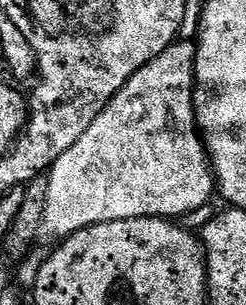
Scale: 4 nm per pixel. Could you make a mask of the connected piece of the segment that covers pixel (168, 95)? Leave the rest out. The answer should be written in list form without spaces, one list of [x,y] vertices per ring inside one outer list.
[[[177,40],[173,42],[162,56],[150,60],[146,68],[134,72],[125,86],[106,104],[106,108],[86,128],[82,140],[70,148],[70,152],[62,152],[62,156],[54,163],[48,179],[48,195],[46,196],[46,216],[44,217],[43,233],[49,234],[56,240],[69,238],[74,232],[84,230],[87,226],[97,226],[103,222],[114,220],[130,220],[131,218],[166,218],[169,220],[180,220],[184,214],[193,212],[194,209],[202,207],[210,202],[211,194],[214,194],[214,175],[212,164],[208,161],[208,151],[204,149],[204,139],[196,124],[196,92],[194,89],[194,75],[196,73],[196,46],[188,40]]]

